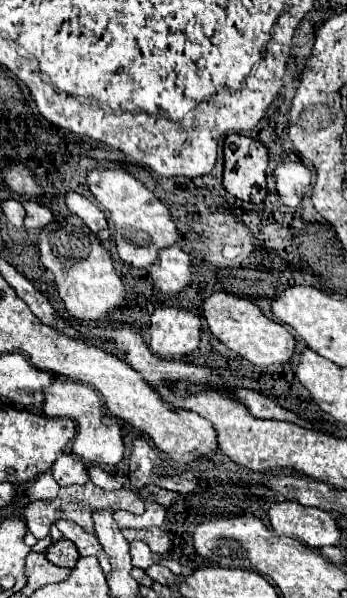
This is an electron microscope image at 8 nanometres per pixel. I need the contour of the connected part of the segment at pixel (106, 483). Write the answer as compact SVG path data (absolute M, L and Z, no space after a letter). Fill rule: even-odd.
M92 467L90 471L90 481L94 483L94 485L98 485L98 487L102 487L102 489L118 489L118 483L116 483L116 479L114 479L114 475L110 475L108 471L104 471L102 467Z

